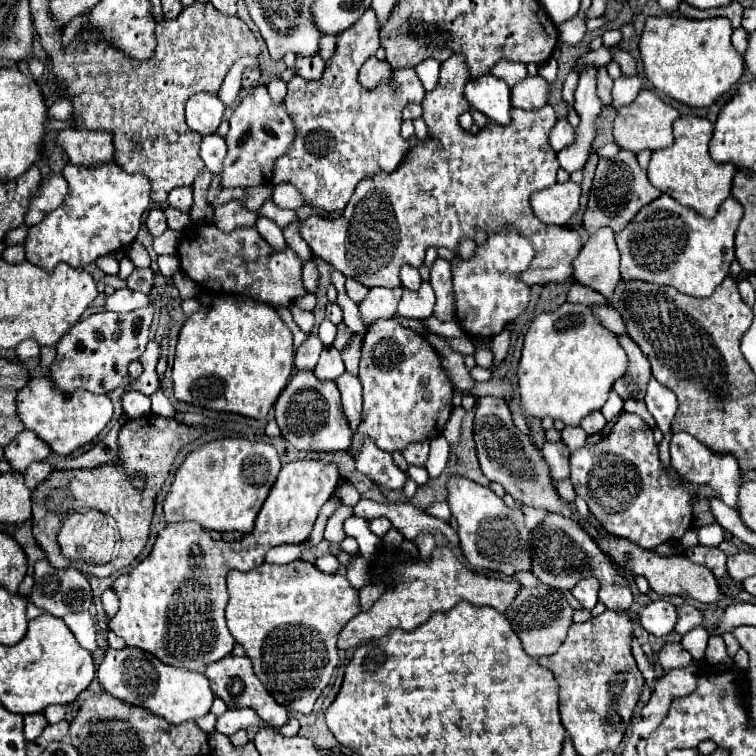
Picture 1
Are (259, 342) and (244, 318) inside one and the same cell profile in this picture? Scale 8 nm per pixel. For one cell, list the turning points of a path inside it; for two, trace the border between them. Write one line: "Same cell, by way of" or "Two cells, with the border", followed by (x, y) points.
Same cell, by way of (250, 343)

